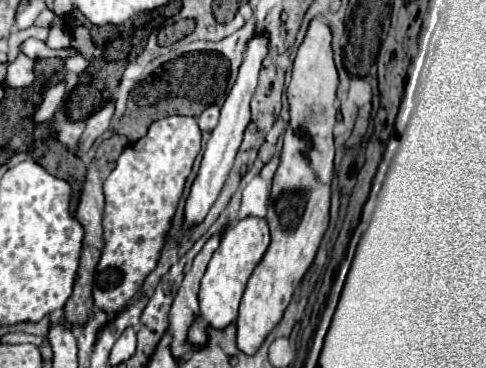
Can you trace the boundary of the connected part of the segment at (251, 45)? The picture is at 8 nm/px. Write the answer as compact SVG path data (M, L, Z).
M260 31L248 39L248 45L244 51L244 61L238 69L236 83L230 89L230 93L222 105L222 111L220 111L220 121L212 129L212 135L208 139L198 175L190 187L190 195L188 195L186 205L184 205L184 223L180 227L180 233L184 233L186 229L190 229L194 225L200 225L204 221L204 217L208 215L210 207L214 205L214 201L218 199L218 193L220 193L220 189L222 189L222 185L224 185L224 181L226 181L226 177L234 165L234 157L236 157L238 147L242 143L242 135L250 123L250 99L252 99L254 89L256 89L258 73L260 73L260 67L262 67L262 61L266 55L268 55L268 35L264 31Z

